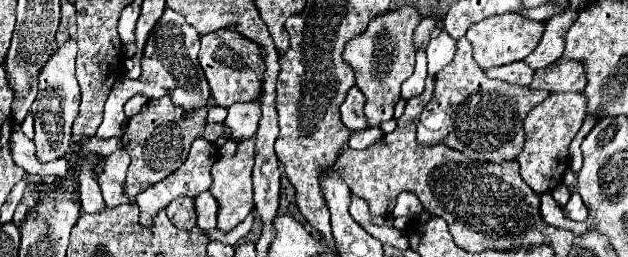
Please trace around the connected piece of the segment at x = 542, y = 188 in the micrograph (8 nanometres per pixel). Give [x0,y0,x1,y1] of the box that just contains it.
[518,93,586,195]

